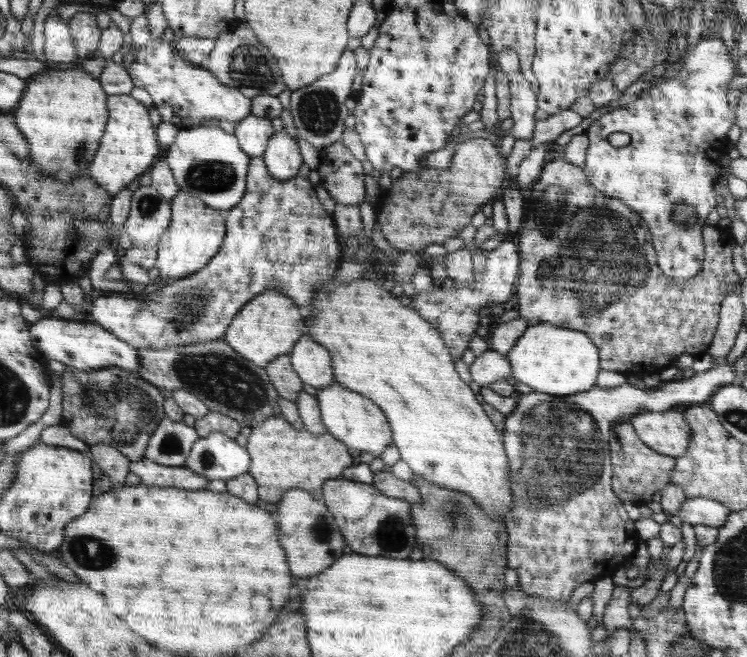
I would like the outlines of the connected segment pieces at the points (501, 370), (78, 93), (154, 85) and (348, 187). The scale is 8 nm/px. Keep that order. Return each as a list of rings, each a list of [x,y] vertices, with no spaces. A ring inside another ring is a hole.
[[[488,350],[472,362],[470,374],[472,380],[478,382],[480,386],[489,386],[492,382],[502,378],[511,380],[512,369],[506,355]]]
[[[68,66],[68,68],[42,73],[32,78],[24,98],[12,113],[20,130],[30,142],[32,160],[38,162],[45,172],[56,175],[60,170],[66,170],[73,178],[84,177],[92,175],[91,168],[106,136],[111,117],[109,100],[109,93],[106,92],[101,78],[94,78],[82,67]]]
[[[158,40],[148,48],[135,51],[137,57],[129,67],[136,87],[145,88],[152,93],[161,122],[189,129],[200,126],[205,118],[240,123],[250,115],[253,102],[250,97],[244,96],[239,89],[220,84],[214,74],[202,64],[194,64],[188,62],[185,57],[178,56],[174,41],[176,40]]]
[[[342,140],[326,145],[320,151],[321,161],[317,168],[320,184],[337,204],[360,205],[365,202],[365,174],[362,163],[342,144]]]

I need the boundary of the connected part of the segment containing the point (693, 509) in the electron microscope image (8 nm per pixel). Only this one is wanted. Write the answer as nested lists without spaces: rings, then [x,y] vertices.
[[[692,497],[686,499],[675,515],[692,526],[705,524],[720,528],[724,523],[729,522],[731,511],[720,501],[712,500],[710,497]]]

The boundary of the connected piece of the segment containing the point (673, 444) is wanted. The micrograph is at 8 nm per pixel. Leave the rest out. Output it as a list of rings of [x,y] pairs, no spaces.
[[[678,410],[638,413],[638,416],[630,418],[630,424],[650,448],[666,456],[684,455],[692,442],[693,429],[685,414]]]

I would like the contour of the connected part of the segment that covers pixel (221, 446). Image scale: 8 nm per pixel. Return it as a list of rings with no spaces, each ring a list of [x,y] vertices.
[[[210,432],[192,445],[186,468],[211,480],[230,480],[245,475],[252,466],[249,450],[222,432]]]

